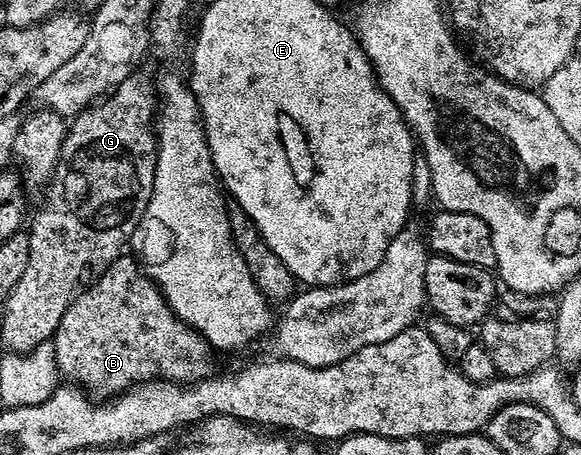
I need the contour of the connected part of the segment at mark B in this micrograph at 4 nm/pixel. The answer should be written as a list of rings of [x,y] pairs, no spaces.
[[[124,259],[113,260],[88,289],[85,287],[77,291],[66,314],[62,314],[62,322],[58,322],[56,335],[50,341],[57,373],[92,398],[118,396],[129,388],[143,384],[145,380],[159,378],[181,385],[205,379],[213,371],[212,364],[208,361],[214,355],[212,345],[204,339],[201,332],[195,332],[190,325],[175,316],[156,283],[135,259]]]

